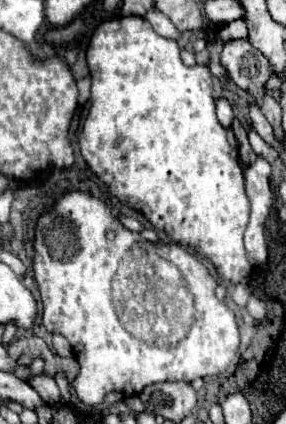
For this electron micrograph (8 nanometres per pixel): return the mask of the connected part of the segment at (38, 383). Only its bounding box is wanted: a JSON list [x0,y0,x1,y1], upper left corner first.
[30,375,60,405]

